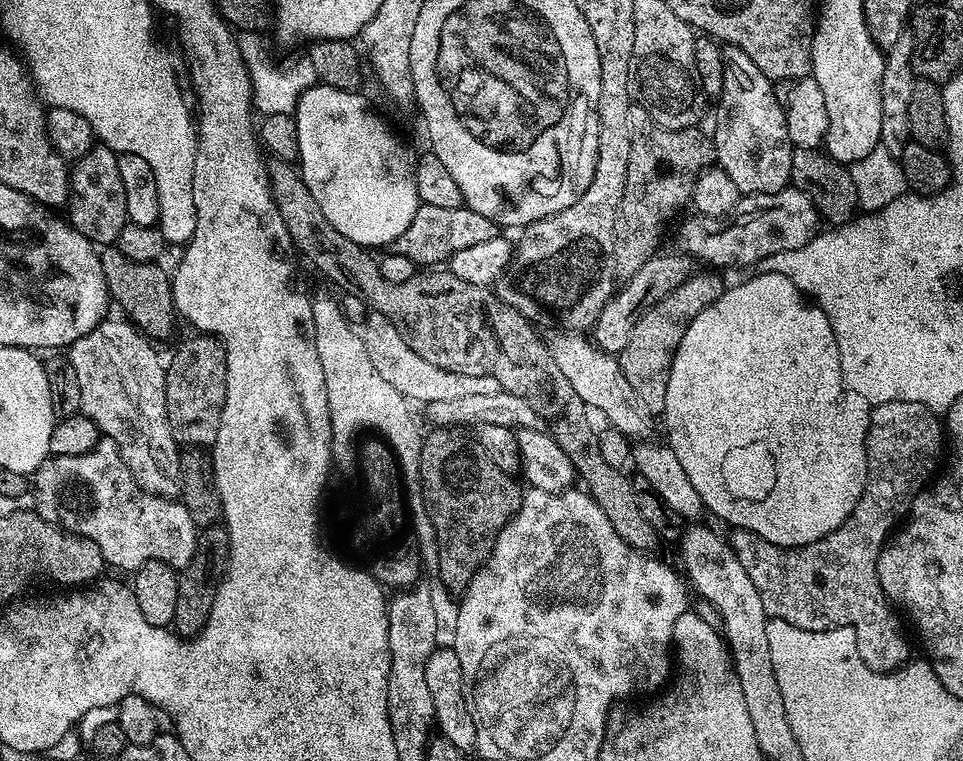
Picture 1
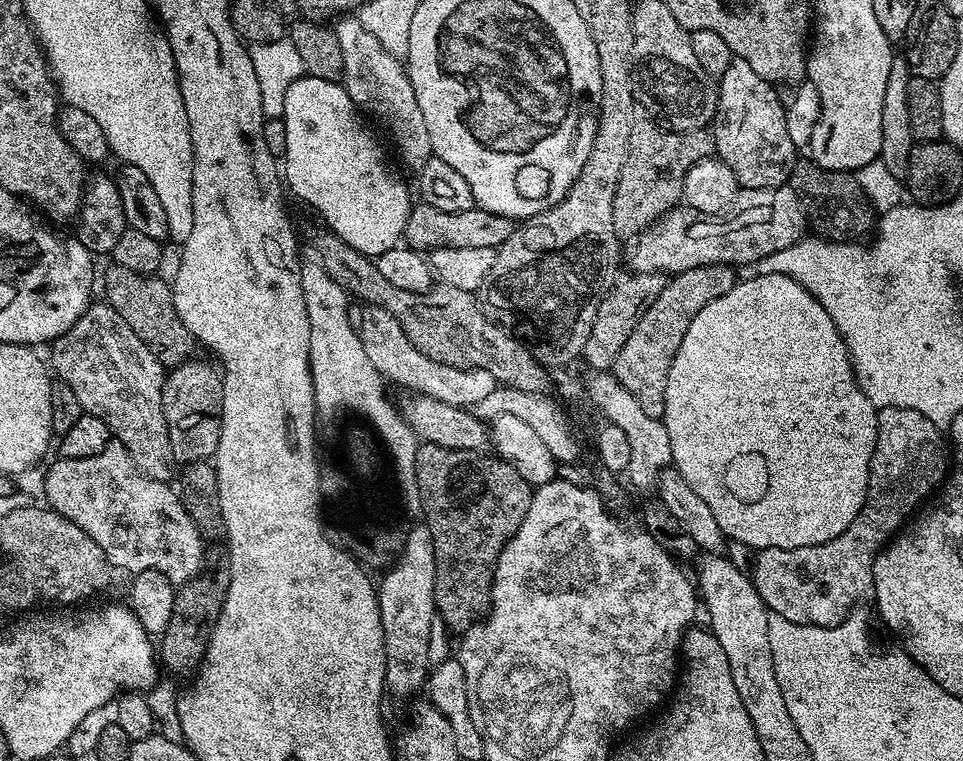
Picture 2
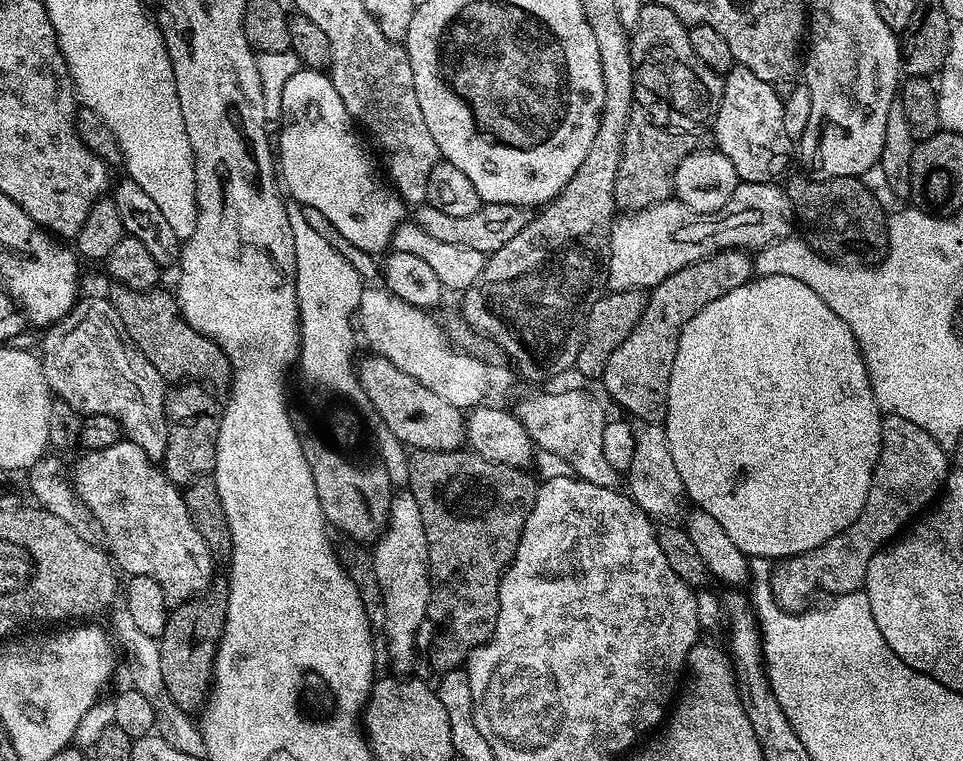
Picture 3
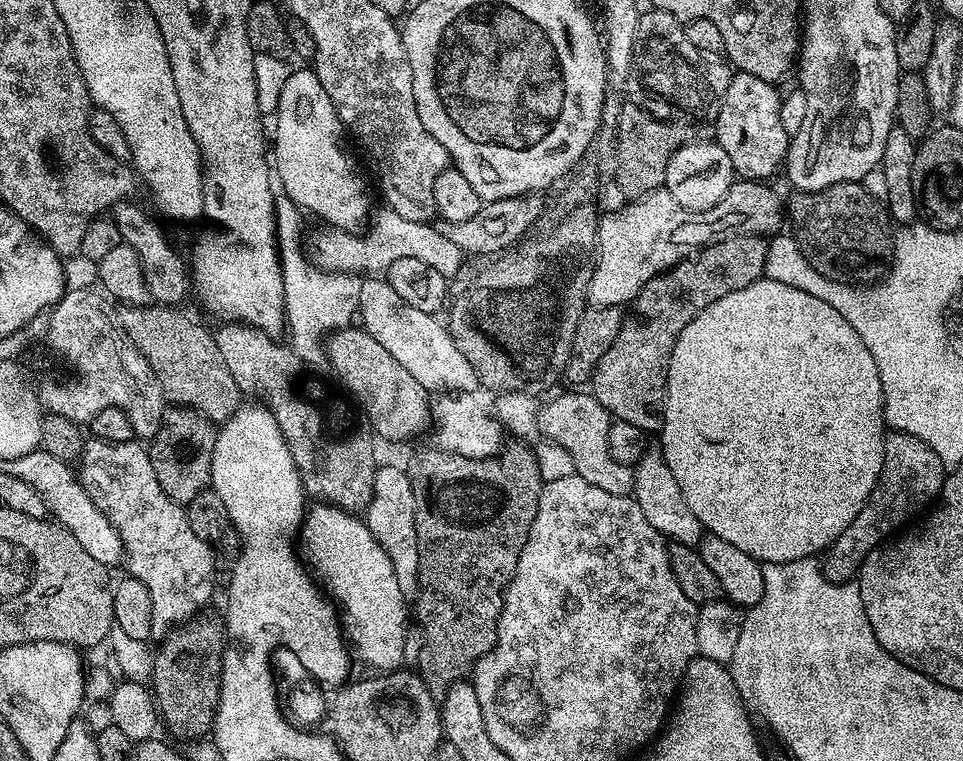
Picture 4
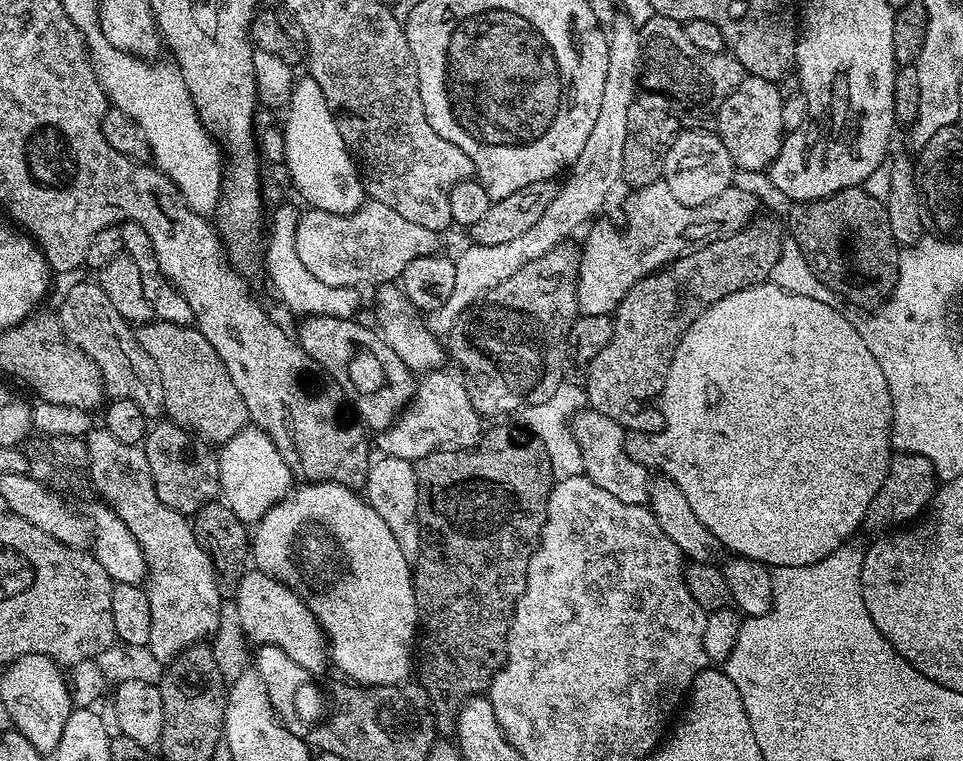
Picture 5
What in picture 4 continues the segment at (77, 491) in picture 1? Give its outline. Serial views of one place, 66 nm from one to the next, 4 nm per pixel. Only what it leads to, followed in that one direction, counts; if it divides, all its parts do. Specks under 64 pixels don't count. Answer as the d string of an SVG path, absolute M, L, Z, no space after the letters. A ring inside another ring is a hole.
M89 439L84 446L84 454L78 461L78 475L80 483L83 484L86 494L90 494L90 498L94 502L94 506L98 506L98 510L102 510L102 514L106 514L106 518L114 526L114 530L118 530L118 534L124 543L124 554L126 557L127 571L134 578L138 578L142 582L142 586L146 586L146 590L150 590L150 600L152 602L152 634L153 637L163 638L168 635L174 628L180 627L187 620L192 619L208 604L208 599L212 596L212 572L214 573L214 561L212 552L206 546L206 542L202 542L202 538L198 538L198 534L194 534L194 530L190 530L190 522L188 521L187 511L175 500L170 499L166 494L166 490L162 490L162 482L158 482L158 474L154 474L154 466L152 465L151 451L142 445L136 444L135 439L126 442L106 442L105 440Z

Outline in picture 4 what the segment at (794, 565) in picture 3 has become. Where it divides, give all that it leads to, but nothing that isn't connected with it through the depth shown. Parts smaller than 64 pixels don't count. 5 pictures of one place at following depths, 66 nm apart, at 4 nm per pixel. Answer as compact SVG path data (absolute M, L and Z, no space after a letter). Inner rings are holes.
M889 431L884 437L884 465L880 480L870 494L866 506L858 510L858 518L854 518L854 522L850 522L850 526L846 526L846 530L842 530L832 547L827 549L826 574L832 580L851 581L859 573L870 550L879 548L893 533L903 529L909 523L907 520L919 508L927 509L939 497L945 475L945 465L926 442L905 432Z

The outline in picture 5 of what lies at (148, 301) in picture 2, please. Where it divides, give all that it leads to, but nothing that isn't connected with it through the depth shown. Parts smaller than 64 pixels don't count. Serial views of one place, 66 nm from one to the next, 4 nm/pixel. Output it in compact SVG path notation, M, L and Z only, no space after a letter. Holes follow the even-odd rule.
M155 318L135 329L136 340L154 358L158 374L162 378L164 412L180 428L197 432L201 441L212 446L223 446L234 434L249 423L246 402L238 394L238 386L230 382L222 358L206 342L195 326L164 322Z

